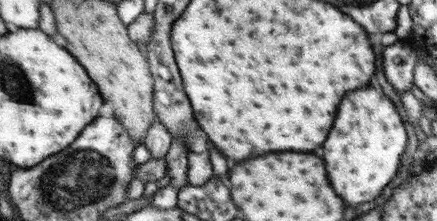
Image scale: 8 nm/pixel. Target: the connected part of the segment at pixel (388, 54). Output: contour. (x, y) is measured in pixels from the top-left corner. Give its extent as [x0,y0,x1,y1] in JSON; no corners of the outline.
[382,40,416,92]

